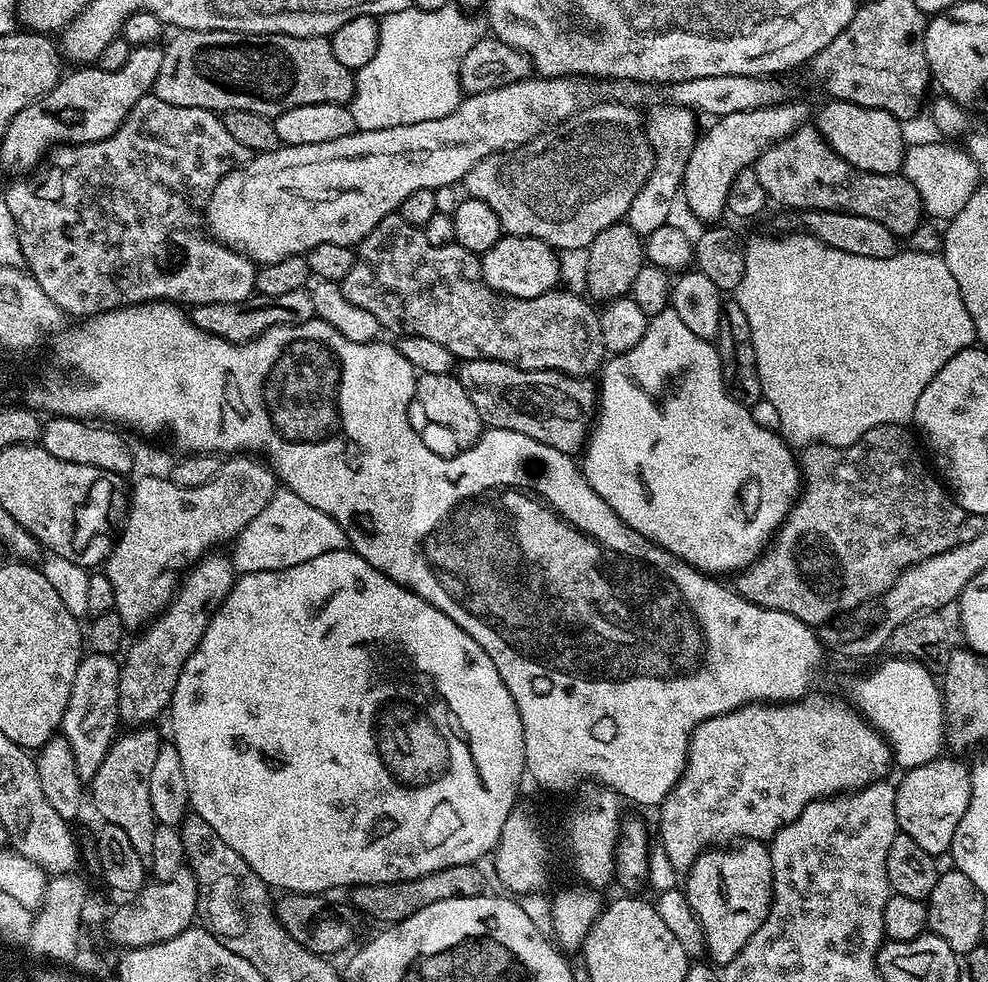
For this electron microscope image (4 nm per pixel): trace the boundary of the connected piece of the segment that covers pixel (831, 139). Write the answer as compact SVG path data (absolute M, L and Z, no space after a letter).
M829 99L814 116L814 127L820 131L820 137L852 168L863 172L873 172L883 176L899 173L904 162L906 141L905 125L894 114L877 108L858 106L854 102L842 102Z

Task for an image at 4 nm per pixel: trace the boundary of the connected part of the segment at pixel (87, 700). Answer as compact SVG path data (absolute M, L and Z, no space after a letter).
M97 652L85 655L74 674L74 686L70 686L70 698L64 711L62 734L74 750L74 762L78 765L78 774L85 782L90 782L98 774L98 766L106 758L112 741L118 735L118 682L120 664L111 656Z

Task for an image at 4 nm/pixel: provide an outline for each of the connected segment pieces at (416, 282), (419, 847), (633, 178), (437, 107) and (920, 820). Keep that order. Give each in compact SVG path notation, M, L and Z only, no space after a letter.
M393 214L382 218L382 222L378 222L378 226L374 226L374 230L370 230L370 234L366 234L366 238L360 241L355 249L356 265L350 270L350 274L346 274L348 279L348 295L352 296L352 292L356 292L356 296L368 296L368 292L384 292L384 288L400 288L400 292L404 292L404 300L356 300L353 306L361 313L369 312L378 320L381 329L396 332L400 336L421 336L422 338L431 338L433 342L439 342L441 346L446 346L446 350L450 350L450 354L454 354L461 361L466 360L501 360L503 364L513 364L516 368L525 368L526 370L547 370L547 372L565 372L568 376L578 376L581 378L591 377L593 374L601 371L602 365L606 360L604 343L602 342L602 330L600 329L600 318L597 309L583 295L570 292L567 290L553 290L542 294L538 298L530 298L523 300L517 296L502 296L496 293L493 288L484 281L484 276L480 273L480 256L475 252L466 250L461 244L447 244L446 246L430 246L430 242L426 242L423 231L414 226L410 226L410 222L406 222L399 214Z
M341 550L339 552L327 552L318 554L318 558L310 558L310 562L302 562L293 568L283 568L273 572L245 572L235 581L227 597L221 602L219 608L212 613L210 621L205 627L204 637L200 644L190 654L186 666L182 666L182 674L178 674L178 686L174 686L174 694L170 705L172 712L172 736L171 743L175 744L178 755L182 760L182 771L186 776L189 786L189 805L191 811L206 820L214 828L214 834L222 838L230 846L230 850L236 850L258 874L269 889L284 888L285 893L299 892L301 894L324 894L327 888L351 889L357 884L389 884L399 880L418 878L422 874L430 874L434 870L442 870L442 866L454 866L455 864L470 864L479 861L479 856L484 856L493 851L496 843L500 841L502 826L506 826L506 818L517 807L516 795L520 792L520 779L525 779L524 766L524 731L518 710L514 706L514 698L510 698L510 690L502 682L498 670L494 670L494 662L490 662L490 654L466 634L453 622L449 616L442 614L432 604L427 604L420 596L415 596L409 588L403 588L393 582L386 574L374 570L370 562L366 562L354 551Z
M593 102L580 109L555 130L541 132L533 140L507 152L482 158L462 181L467 195L486 202L498 214L501 229L509 236L533 236L557 250L587 248L606 226L623 221L632 200L652 172L654 153L645 125L635 107L619 102Z
M449 6L427 12L418 7L390 12L379 21L380 41L378 50L366 66L355 73L356 95L350 101L352 117L360 130L382 130L394 126L406 126L414 122L426 122L450 114L460 104L460 67L476 41L481 39L480 28L459 7Z
M952 758L956 760L944 759L928 760L922 766L907 769L903 773L904 777L896 784L896 801L894 802L899 831L903 835L914 838L914 842L918 842L918 846L922 846L922 850L926 850L931 856L937 858L943 857L943 852L945 855L951 849L952 840L959 833L960 823L966 814L972 793L972 773L969 765L967 763L964 765L960 761L963 759L960 758Z

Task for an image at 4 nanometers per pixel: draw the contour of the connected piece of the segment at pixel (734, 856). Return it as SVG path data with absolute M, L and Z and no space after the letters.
M745 840L735 846L717 846L707 849L693 862L686 873L682 891L688 897L688 904L694 910L702 926L706 956L713 965L729 964L734 957L750 942L750 938L762 926L772 905L772 854L767 843L759 840Z

